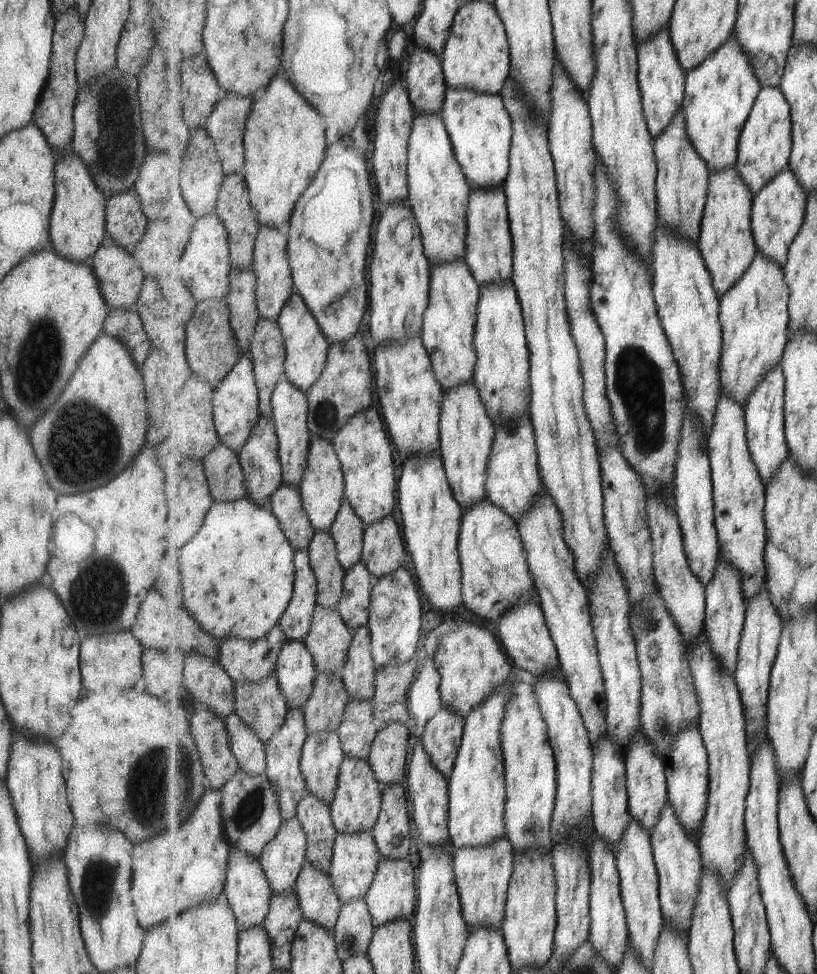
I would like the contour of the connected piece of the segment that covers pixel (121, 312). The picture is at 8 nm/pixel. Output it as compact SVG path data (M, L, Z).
M132 308L109 310L103 332L116 338L128 350L137 368L143 364L151 349L151 342L143 330L139 315Z

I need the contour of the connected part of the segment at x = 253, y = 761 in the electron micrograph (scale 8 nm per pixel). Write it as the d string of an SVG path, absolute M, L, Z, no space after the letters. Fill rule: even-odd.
M235 712L225 719L230 734L230 747L238 758L241 769L255 777L267 772L266 744L248 727Z

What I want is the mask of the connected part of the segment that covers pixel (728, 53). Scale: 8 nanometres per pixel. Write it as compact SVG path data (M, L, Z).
M733 34L715 54L687 74L682 110L690 141L708 164L710 174L731 168L738 161L742 130L762 89L753 62Z

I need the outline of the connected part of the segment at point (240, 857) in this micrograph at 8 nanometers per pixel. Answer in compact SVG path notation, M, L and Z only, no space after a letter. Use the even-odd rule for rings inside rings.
M235 851L230 855L227 874L224 898L227 899L231 910L238 918L241 932L254 927L263 928L267 915L270 913L270 902L274 892L271 890L269 878L262 867L261 860L246 855L243 851Z

